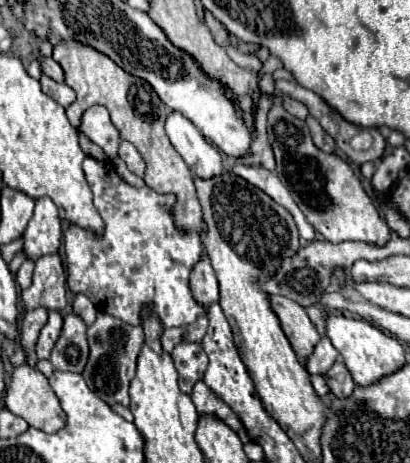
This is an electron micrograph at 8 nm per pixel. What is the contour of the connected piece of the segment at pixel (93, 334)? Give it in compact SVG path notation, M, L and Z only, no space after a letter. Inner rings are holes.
M99 312L93 326L87 328L87 340L89 340L89 362L85 366L83 378L87 386L107 404L121 404L129 406L129 384L135 376L135 364L139 356L139 346L143 344L143 328L131 326L121 322L119 318L113 318L109 314Z

